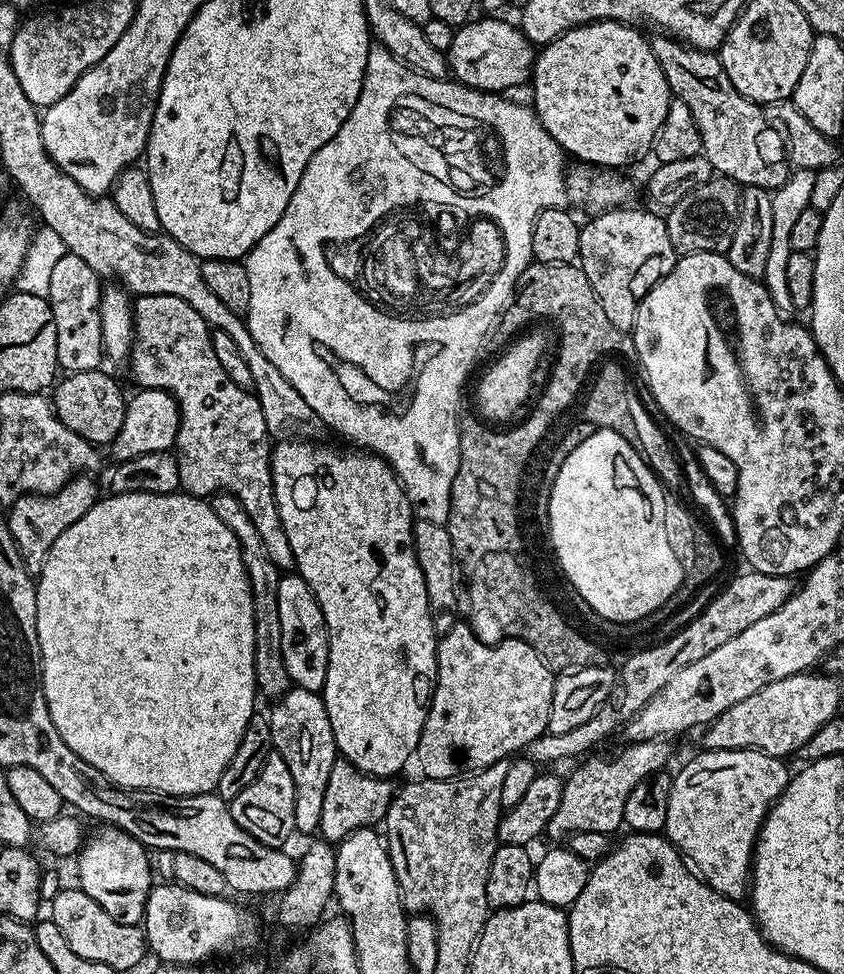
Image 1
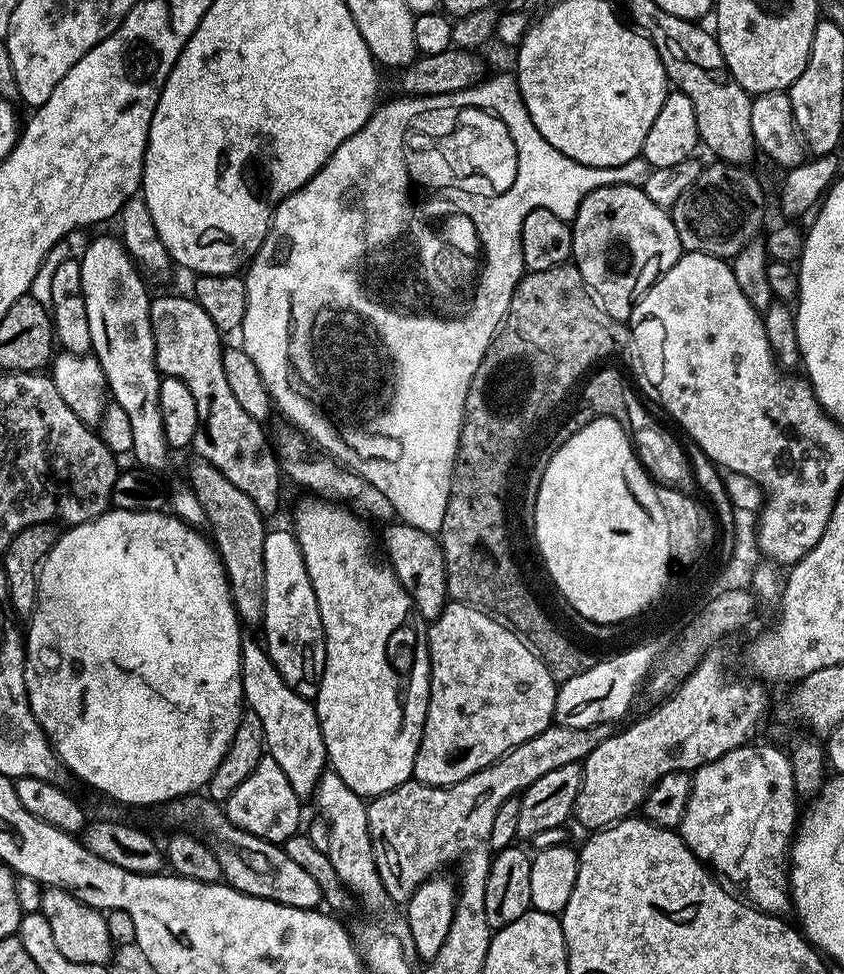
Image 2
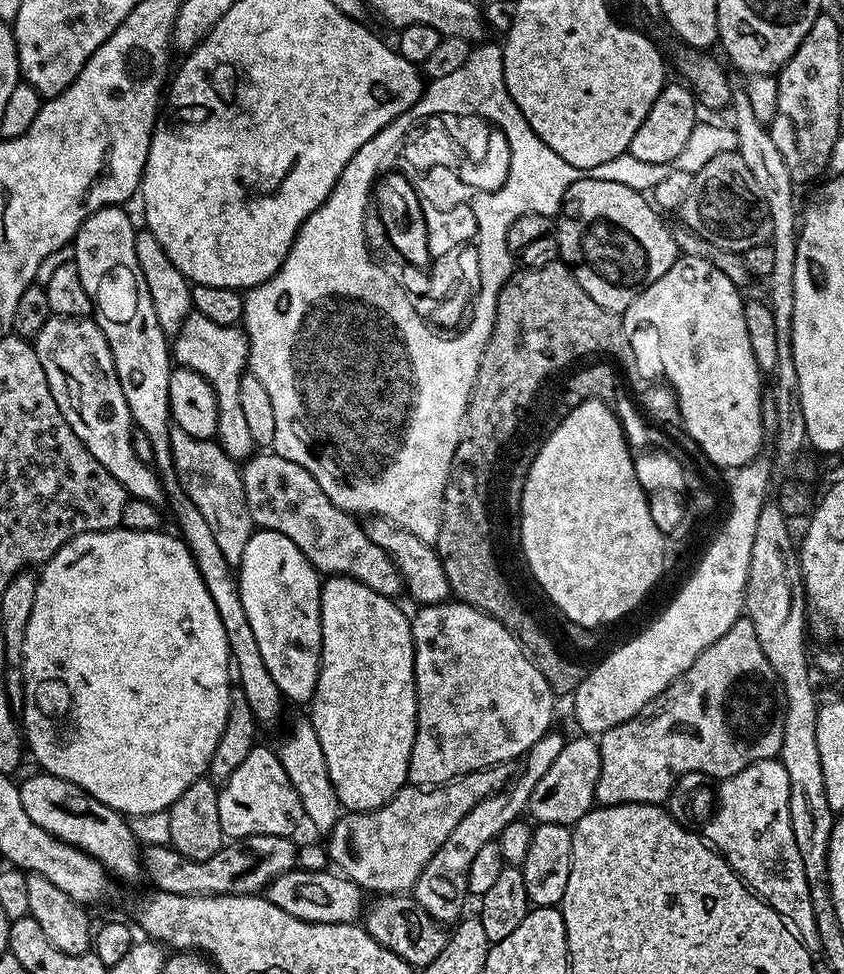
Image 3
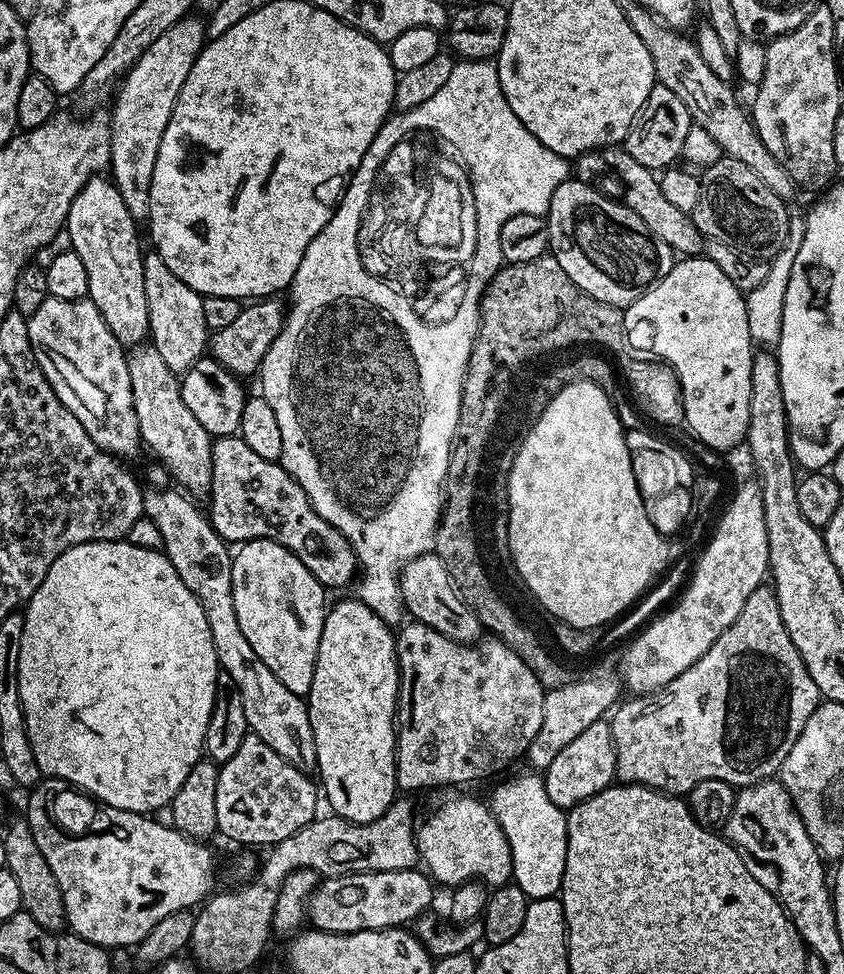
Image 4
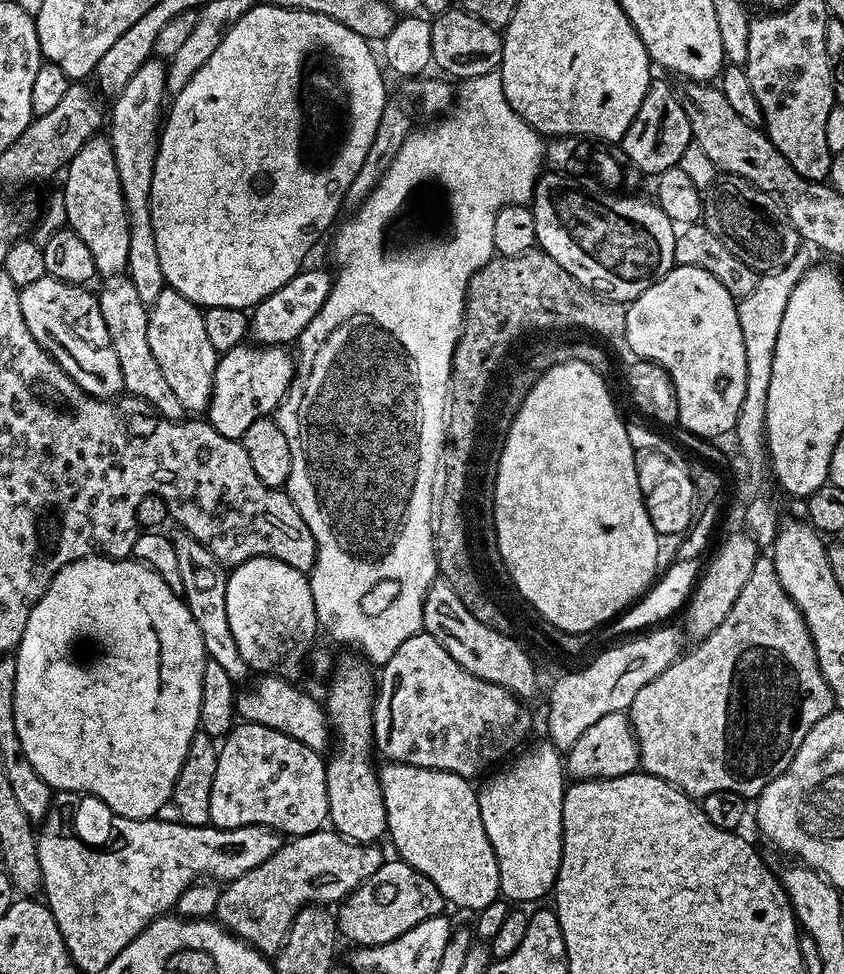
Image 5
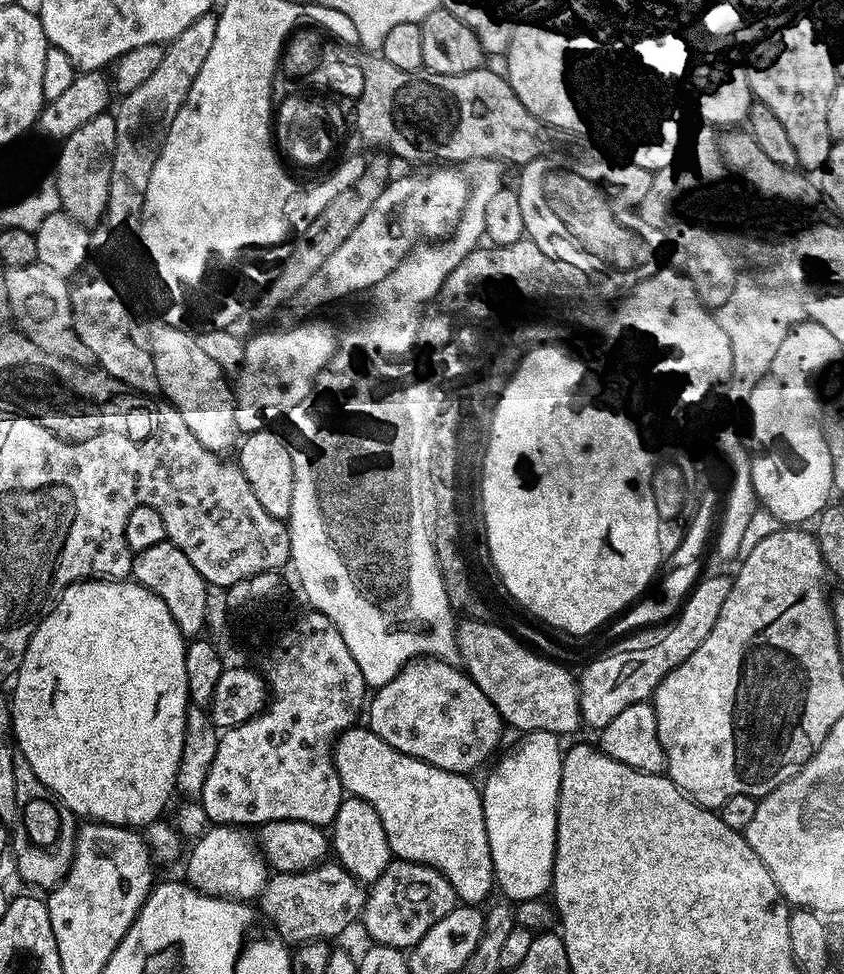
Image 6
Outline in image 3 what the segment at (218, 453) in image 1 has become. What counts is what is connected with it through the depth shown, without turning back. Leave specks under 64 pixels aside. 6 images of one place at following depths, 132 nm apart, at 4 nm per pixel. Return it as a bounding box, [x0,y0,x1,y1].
[170,311,256,462]

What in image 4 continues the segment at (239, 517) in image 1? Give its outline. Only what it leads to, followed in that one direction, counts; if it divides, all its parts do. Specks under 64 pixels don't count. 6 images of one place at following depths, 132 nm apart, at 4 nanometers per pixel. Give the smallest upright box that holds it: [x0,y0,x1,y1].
[127,342,214,497]

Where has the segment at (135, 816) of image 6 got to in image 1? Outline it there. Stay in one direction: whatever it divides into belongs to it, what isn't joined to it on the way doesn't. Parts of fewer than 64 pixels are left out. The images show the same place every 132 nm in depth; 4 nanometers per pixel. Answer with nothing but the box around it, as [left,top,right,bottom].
[36,490,258,796]

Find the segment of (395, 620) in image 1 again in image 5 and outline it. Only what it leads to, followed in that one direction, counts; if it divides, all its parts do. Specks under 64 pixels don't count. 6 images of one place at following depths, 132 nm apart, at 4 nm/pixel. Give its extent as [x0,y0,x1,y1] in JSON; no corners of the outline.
[326,659,387,844]

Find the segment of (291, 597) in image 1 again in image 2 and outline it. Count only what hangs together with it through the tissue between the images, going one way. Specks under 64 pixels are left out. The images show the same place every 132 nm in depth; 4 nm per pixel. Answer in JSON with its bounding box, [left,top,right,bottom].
[262,531,324,701]

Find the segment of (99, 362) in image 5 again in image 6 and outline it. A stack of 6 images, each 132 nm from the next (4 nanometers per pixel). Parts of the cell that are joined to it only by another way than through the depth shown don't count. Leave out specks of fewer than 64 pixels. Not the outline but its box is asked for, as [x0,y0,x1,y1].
[3,263,94,365]

